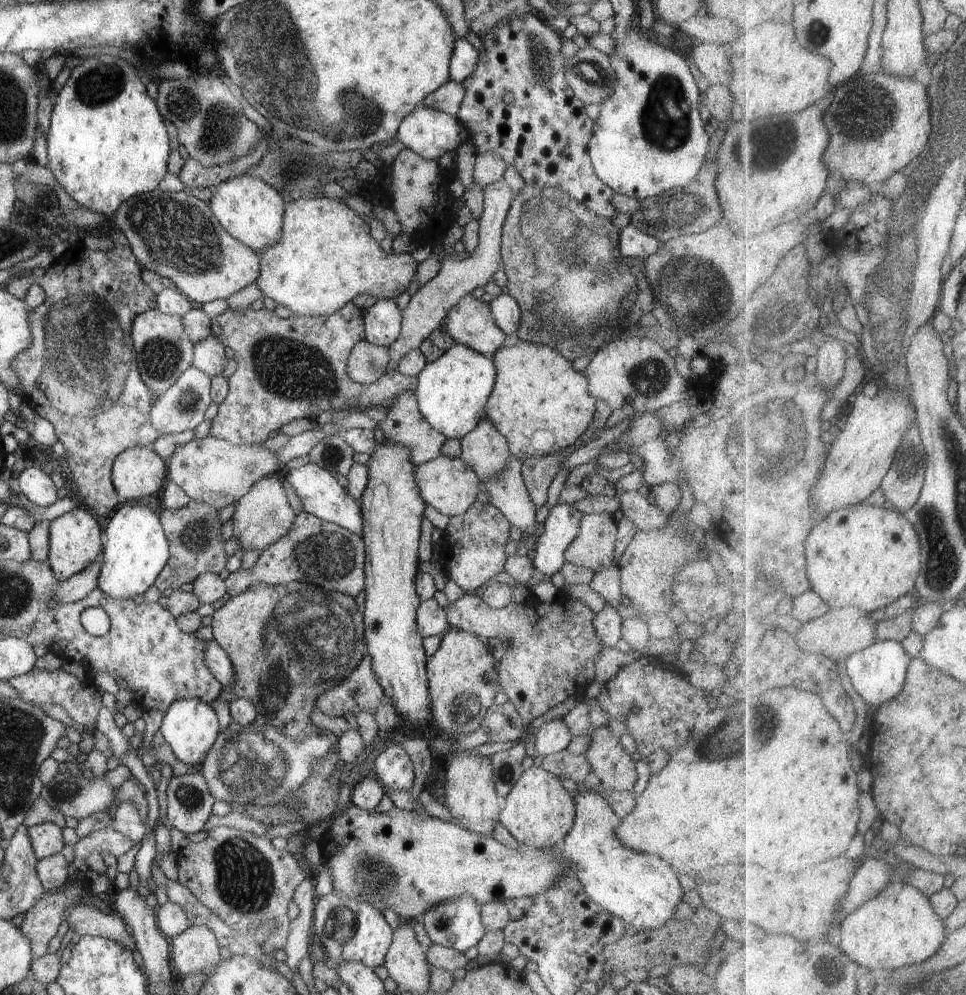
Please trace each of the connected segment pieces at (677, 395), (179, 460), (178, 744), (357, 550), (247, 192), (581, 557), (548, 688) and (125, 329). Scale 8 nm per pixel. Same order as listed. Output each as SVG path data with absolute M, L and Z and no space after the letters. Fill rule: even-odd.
M642 334L600 346L590 358L590 364L583 373L588 378L588 391L597 400L606 402L612 410L632 406L636 414L656 413L660 408L682 402L692 395L691 382L678 374L675 358L658 342Z
M211 435L176 448L165 463L167 481L180 486L191 500L208 504L218 511L238 503L258 480L274 475L280 465L274 450L256 445L236 445Z
M180 698L166 710L159 731L165 742L170 744L170 749L178 760L188 765L190 769L199 769L202 765L202 758L214 744L219 730L220 722L210 703L202 702L198 698Z
M308 512L295 516L290 531L278 542L268 546L249 569L240 568L224 580L230 597L238 596L256 584L270 586L306 582L328 592L338 592L355 598L365 588L365 545L356 536L335 523L320 520Z
M242 174L216 184L208 204L224 230L258 254L282 238L283 213L287 206L285 198L274 186L256 176Z
M583 514L578 536L565 552L566 562L594 572L613 562L618 526L612 514Z
M466 593L445 610L451 628L470 632L482 640L498 637L506 642L507 650L498 666L499 687L526 726L595 678L595 660L604 645L593 627L595 612L583 602L571 599L562 604L555 600L526 606L511 601L502 609L494 609L480 596Z
M118 228L97 235L107 235L114 243L114 247L108 251L94 251L83 246L76 248L73 244L60 258L54 259L43 276L35 276L33 273L22 277L11 276L3 287L14 298L24 298L32 284L38 284L46 293L44 302L31 309L28 316L32 334L30 346L12 358L11 367L24 386L23 399L32 404L36 415L52 424L58 442L66 447L65 457L70 468L69 476L76 483L80 498L88 506L86 510L91 515L108 517L116 510L116 506L121 504L111 480L114 460L128 448L151 446L161 436L150 422L150 412L156 396L142 382L136 366L131 336L132 322L138 314L155 308L162 313L182 317L195 305L178 288L154 294L142 280L141 265L132 254L126 236Z

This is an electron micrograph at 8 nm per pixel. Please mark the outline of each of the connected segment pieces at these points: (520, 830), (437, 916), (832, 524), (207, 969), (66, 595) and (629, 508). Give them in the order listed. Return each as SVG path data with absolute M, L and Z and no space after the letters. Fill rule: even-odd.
M531 767L525 770L514 784L514 788L504 798L502 810L499 814L499 822L512 834L520 846L550 849L560 844L566 834L569 833L575 817L575 804L571 793L562 786L559 778L542 767Z
M466 894L440 902L437 906L430 906L430 910L426 910L419 921L433 944L449 947L460 953L465 953L471 947L477 946L482 936L486 934L481 918L481 905L476 898Z
M869 502L846 506L827 516L816 526L807 542L808 574L814 588L832 608L860 606L872 614L874 611L894 604L899 598L915 592L923 567L923 546L917 527L902 511L876 507Z
M191 925L170 939L169 944L172 966L184 977L206 974L210 978L223 960L214 932L203 925Z
M102 553L92 564L86 566L84 570L64 581L58 581L56 590L57 601L60 604L70 605L85 598L92 590L98 586L97 581L102 569Z
M617 492L620 509L628 516L638 531L658 530L670 526L668 514L664 514L658 506L651 504L640 492Z

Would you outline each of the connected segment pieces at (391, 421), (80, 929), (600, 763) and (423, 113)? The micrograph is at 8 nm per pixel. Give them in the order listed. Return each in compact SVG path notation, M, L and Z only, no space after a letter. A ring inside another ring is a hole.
M404 392L398 398L394 398L394 404L386 408L386 418L379 423L386 442L390 444L398 444L398 446L406 446L406 450L410 450L410 462L414 466L420 466L424 462L430 462L434 458L442 455L441 448L448 440L442 432L434 430L432 426L422 417L418 410L418 400L415 392Z
M78 904L66 912L65 921L76 935L102 937L118 942L132 950L136 947L134 936L126 930L124 920L115 913L104 914L92 904Z
M608 727L594 729L590 736L592 744L586 756L603 788L615 791L632 790L638 773L635 762L624 751L619 738L610 734Z
M421 103L402 120L396 140L422 158L438 161L444 154L452 154L462 143L460 125L456 117L426 108Z

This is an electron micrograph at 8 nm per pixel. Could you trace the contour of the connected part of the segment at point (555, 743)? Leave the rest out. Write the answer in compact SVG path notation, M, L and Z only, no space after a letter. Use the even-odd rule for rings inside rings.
M552 719L536 730L535 749L542 756L553 755L566 749L573 734L564 719Z

